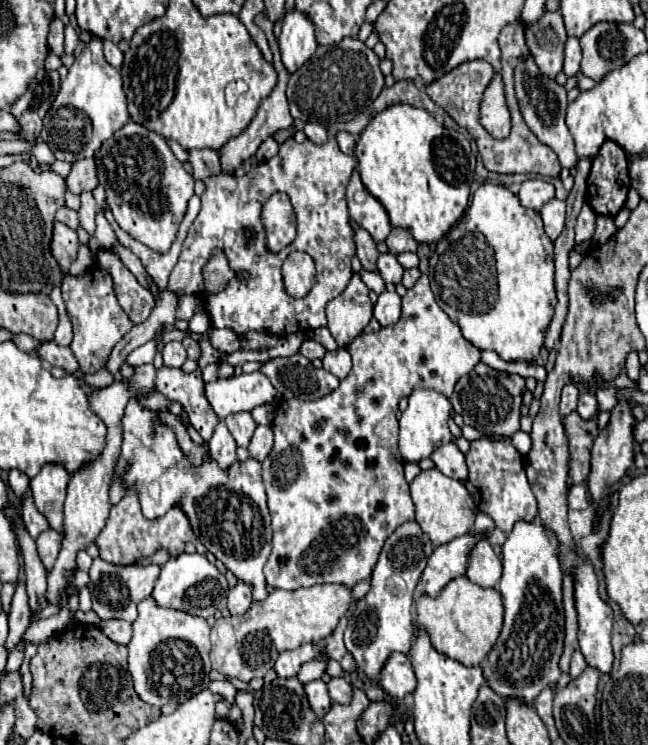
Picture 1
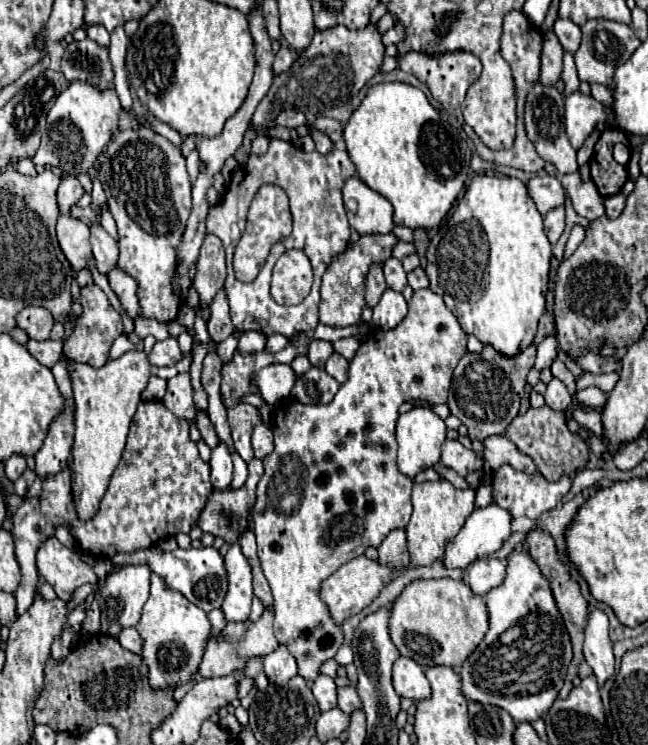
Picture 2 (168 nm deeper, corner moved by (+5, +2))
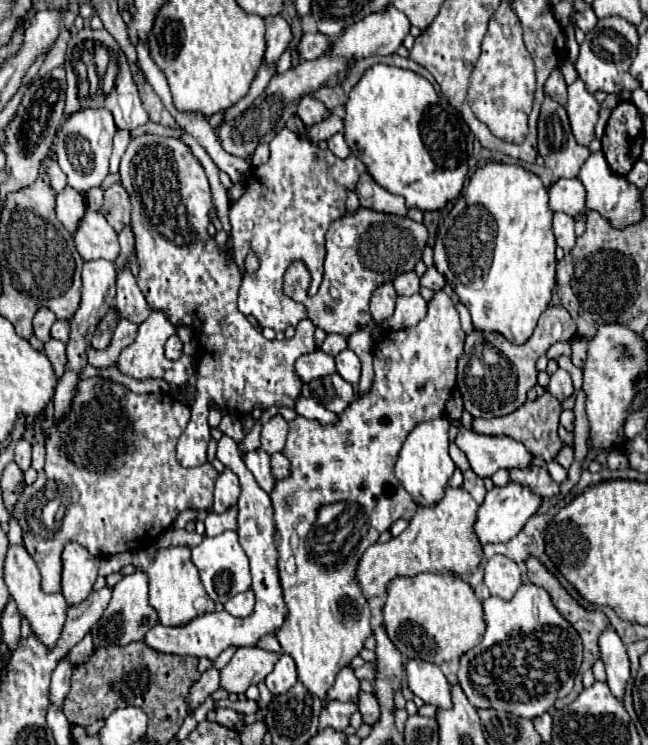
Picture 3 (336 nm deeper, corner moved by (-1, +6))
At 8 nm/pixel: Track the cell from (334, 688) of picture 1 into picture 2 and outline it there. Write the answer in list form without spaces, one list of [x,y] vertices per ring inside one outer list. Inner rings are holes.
[[[340,686],[338,688],[338,708],[346,714],[352,714],[356,708],[360,708],[362,702],[356,694],[354,686]]]

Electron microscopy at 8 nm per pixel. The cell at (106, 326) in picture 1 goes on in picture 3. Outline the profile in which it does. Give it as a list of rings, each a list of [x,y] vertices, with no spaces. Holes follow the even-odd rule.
[[[110,308],[110,312],[102,318],[102,322],[98,324],[98,328],[94,332],[94,338],[92,338],[92,346],[94,348],[104,350],[104,348],[110,346],[110,340],[112,340],[114,328],[116,328],[116,322],[118,322],[118,312],[114,308]]]

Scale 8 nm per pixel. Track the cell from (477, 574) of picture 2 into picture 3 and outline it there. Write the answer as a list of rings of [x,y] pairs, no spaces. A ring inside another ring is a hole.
[[[496,554],[494,558],[488,560],[484,568],[484,584],[488,586],[492,596],[500,596],[502,600],[512,600],[522,582],[524,582],[522,570],[510,558]]]

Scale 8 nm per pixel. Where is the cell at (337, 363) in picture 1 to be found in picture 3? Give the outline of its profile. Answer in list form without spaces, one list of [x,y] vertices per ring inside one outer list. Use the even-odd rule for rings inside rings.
[[[350,348],[342,350],[336,356],[336,368],[338,368],[338,374],[346,382],[350,382],[354,388],[358,386],[358,380],[360,380],[360,360],[358,360],[358,356]]]

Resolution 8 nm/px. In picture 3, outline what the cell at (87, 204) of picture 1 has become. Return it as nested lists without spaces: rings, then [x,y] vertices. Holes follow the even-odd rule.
[[[124,268],[118,274],[118,294],[116,294],[116,310],[120,318],[126,318],[134,324],[142,324],[146,320],[146,316],[150,314],[150,306],[144,298],[144,294],[140,292],[132,272],[128,268]]]

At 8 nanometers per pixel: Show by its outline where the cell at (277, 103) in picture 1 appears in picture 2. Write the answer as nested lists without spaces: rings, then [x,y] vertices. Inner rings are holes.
[[[282,110],[276,116],[276,124],[278,126],[286,126],[286,128],[298,128],[306,124],[306,118],[302,112],[294,112],[294,110]]]

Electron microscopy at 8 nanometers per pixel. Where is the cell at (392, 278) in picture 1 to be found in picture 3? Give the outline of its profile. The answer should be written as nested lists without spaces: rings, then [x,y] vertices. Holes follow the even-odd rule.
[[[406,272],[398,276],[398,280],[394,280],[394,288],[398,296],[412,296],[420,290],[420,278],[416,276],[416,272]]]

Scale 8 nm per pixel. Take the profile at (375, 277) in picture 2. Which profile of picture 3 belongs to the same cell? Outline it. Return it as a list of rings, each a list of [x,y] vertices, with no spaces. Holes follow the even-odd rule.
[[[382,284],[374,292],[374,296],[370,300],[370,312],[372,312],[372,318],[374,318],[376,324],[382,322],[382,320],[386,320],[386,318],[390,318],[394,314],[396,298],[398,298],[398,294],[396,294],[396,290],[394,290],[392,284]]]

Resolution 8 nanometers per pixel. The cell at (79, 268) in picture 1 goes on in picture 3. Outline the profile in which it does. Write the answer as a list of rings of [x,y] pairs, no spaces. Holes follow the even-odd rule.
[[[52,338],[50,342],[46,342],[44,354],[48,356],[48,360],[50,360],[52,368],[54,368],[54,374],[56,374],[56,378],[62,378],[62,374],[64,374],[64,370],[66,370],[66,362],[68,362],[64,344],[62,344],[60,340],[54,340],[54,338]]]

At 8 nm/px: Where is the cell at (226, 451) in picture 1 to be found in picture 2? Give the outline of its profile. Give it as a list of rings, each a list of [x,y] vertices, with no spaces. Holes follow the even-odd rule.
[[[218,442],[210,454],[210,468],[212,468],[212,486],[214,488],[228,488],[232,482],[232,458],[226,442]]]

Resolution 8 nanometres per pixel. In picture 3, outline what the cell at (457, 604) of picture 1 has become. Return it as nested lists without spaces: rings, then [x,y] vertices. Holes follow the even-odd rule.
[[[418,574],[390,580],[386,588],[384,628],[404,658],[442,664],[458,660],[462,652],[480,644],[486,622],[482,620],[482,602],[468,582],[454,574]]]

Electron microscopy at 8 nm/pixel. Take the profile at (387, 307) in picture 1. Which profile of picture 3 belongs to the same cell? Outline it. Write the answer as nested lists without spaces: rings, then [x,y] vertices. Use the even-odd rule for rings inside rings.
[[[414,294],[410,298],[400,296],[394,314],[382,324],[386,324],[390,330],[402,330],[408,326],[416,326],[418,320],[426,316],[426,312],[428,312],[428,302],[420,294]]]

